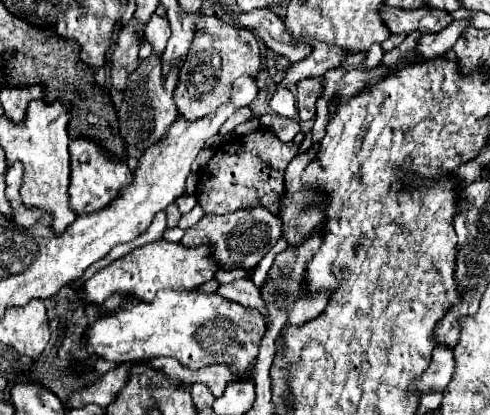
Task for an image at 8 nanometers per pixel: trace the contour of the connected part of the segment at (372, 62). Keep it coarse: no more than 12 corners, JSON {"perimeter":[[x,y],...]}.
{"perimeter":[[374,43],[360,69],[372,69],[382,60],[384,51]]}

